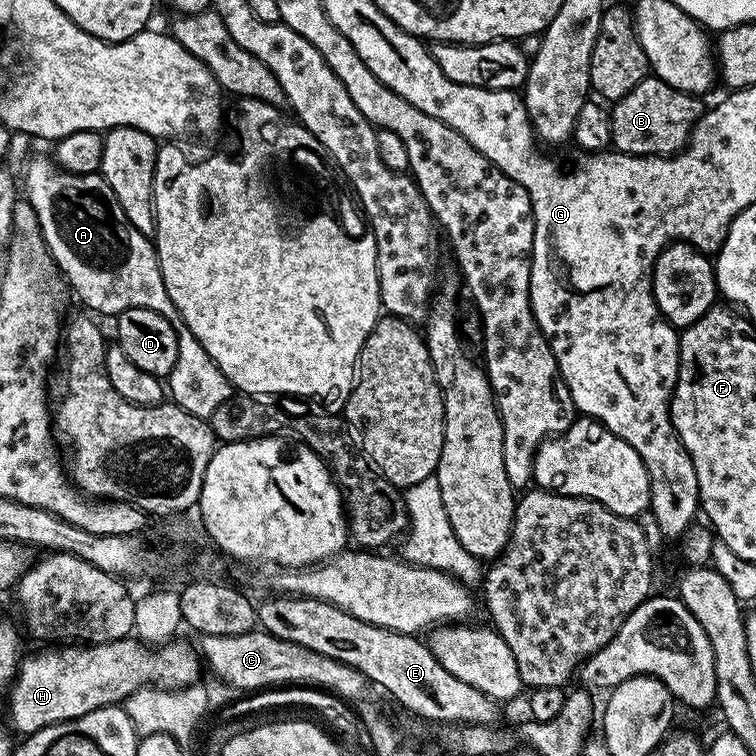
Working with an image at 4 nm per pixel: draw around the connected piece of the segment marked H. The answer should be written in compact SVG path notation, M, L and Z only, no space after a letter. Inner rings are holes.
M125 638L122 640L115 640L114 642L106 642L105 644L94 644L91 646L52 646L49 652L36 652L32 657L21 659L18 665L18 671L15 680L12 682L12 687L6 697L6 703L8 703L8 716L12 719L11 727L17 728L20 734L31 734L42 730L46 726L51 724L61 724L64 720L77 720L82 718L86 714L90 714L94 710L99 708L107 708L109 706L119 705L121 702L128 699L129 696L133 696L140 688L146 688L149 686L155 686L158 688L166 688L169 690L175 690L178 688L190 688L197 683L196 680L200 676L200 668L202 672L202 660L198 655L197 649L192 648L188 644L176 644L177 642L169 642L166 644L159 645L153 650L149 645L141 642L136 638Z

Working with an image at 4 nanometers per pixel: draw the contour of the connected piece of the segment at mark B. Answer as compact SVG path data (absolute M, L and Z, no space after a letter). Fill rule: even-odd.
M655 74L645 76L630 94L611 105L611 147L631 156L674 156L692 137L692 127L701 115L701 101L683 92Z

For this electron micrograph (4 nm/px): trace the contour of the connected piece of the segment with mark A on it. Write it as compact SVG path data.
M36 156L28 164L24 180L22 176L22 188L28 191L26 199L38 214L40 234L56 267L89 313L101 312L112 318L131 308L149 308L170 321L177 319L153 241L128 223L114 190L99 172L70 174L63 172L55 159Z

